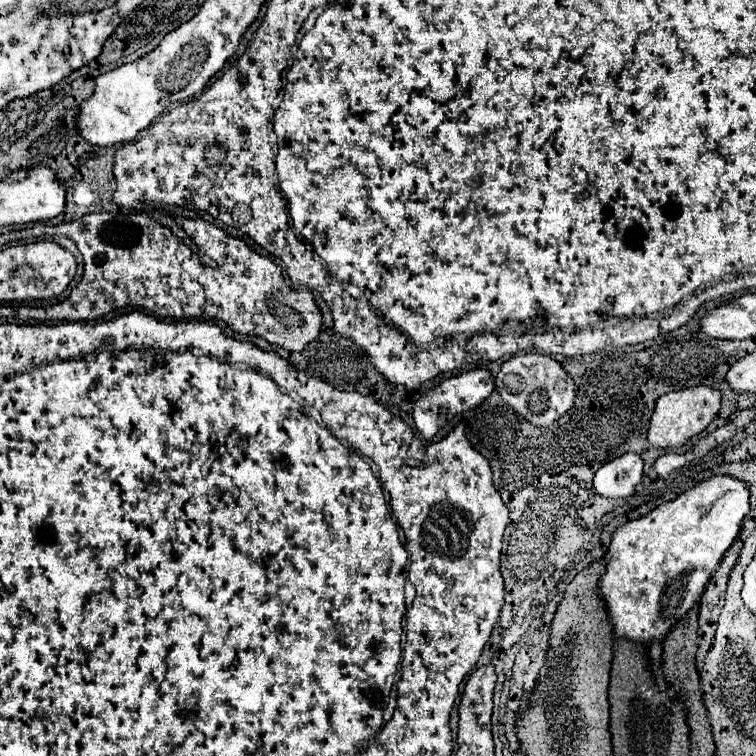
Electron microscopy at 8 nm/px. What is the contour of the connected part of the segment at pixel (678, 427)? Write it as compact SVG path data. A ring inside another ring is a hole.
M696 386L680 392L662 394L656 400L656 408L654 408L650 430L648 430L648 442L656 448L682 446L696 434L704 432L708 424L714 420L714 416L718 414L718 410L720 410L720 392L708 386Z

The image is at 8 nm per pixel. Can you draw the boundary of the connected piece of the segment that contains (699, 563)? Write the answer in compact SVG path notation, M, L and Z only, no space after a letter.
M712 476L680 494L676 500L670 500L654 508L650 514L620 526L612 534L606 572L598 582L598 592L606 600L606 612L610 616L616 638L628 638L632 642L644 644L646 648L652 644L652 640L662 642L666 638L666 634L700 600L712 570L738 538L740 524L750 510L748 498L750 492L740 480L734 480L730 476Z

